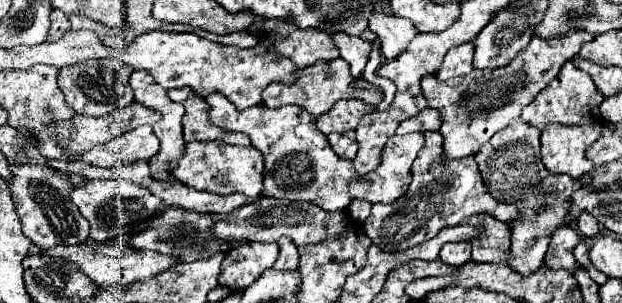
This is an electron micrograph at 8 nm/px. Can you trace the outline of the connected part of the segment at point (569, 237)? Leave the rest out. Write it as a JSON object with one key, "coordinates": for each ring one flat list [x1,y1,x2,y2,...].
{"coordinates":[[561,226,553,232,549,250,545,254,545,266,551,270,567,270,569,274,575,274,579,268,577,260,573,258,575,246,581,242,581,236,571,226]]}

